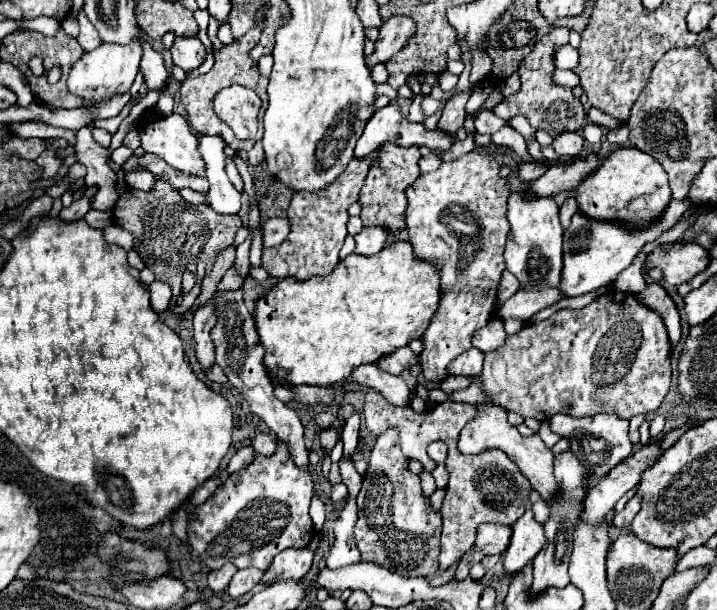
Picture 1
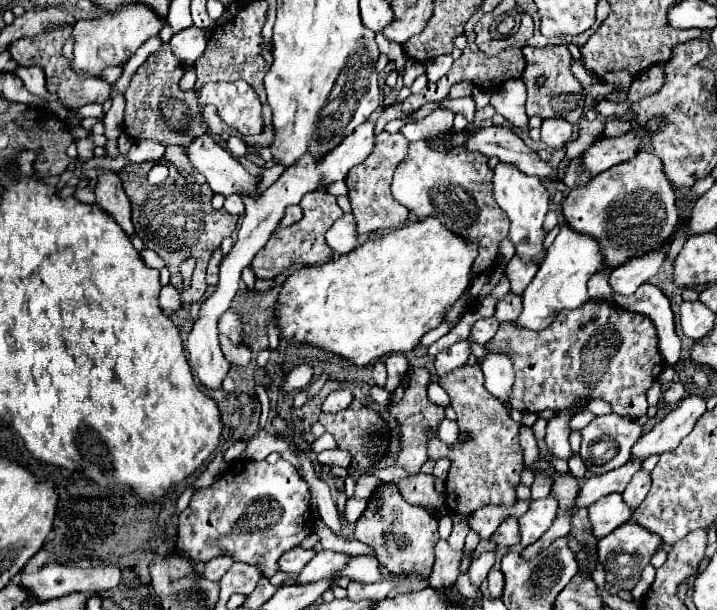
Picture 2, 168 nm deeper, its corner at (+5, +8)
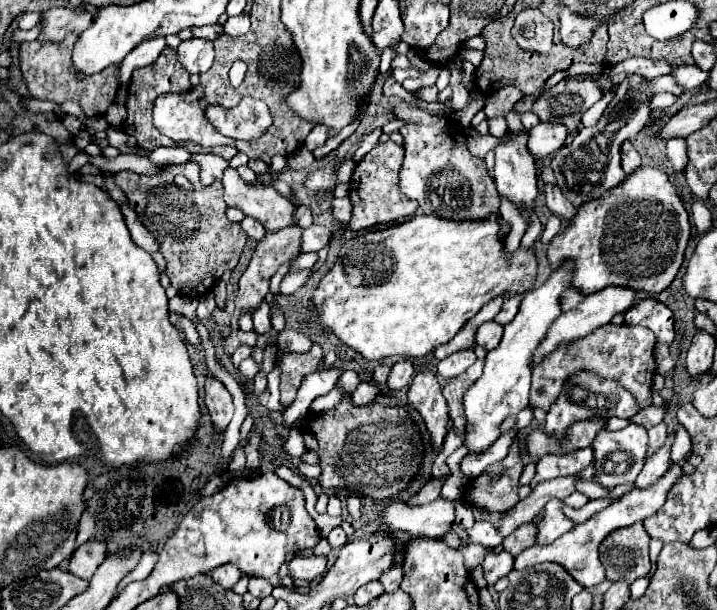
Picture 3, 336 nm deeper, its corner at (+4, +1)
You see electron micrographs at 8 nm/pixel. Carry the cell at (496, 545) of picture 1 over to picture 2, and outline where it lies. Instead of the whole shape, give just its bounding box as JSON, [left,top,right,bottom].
[491,517,519,547]

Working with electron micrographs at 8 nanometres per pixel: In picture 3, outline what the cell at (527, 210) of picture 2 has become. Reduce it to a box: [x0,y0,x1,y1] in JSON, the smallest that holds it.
[492,132,538,208]

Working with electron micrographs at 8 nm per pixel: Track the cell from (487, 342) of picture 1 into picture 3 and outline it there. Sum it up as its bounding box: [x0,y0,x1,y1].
[476,322,504,350]

